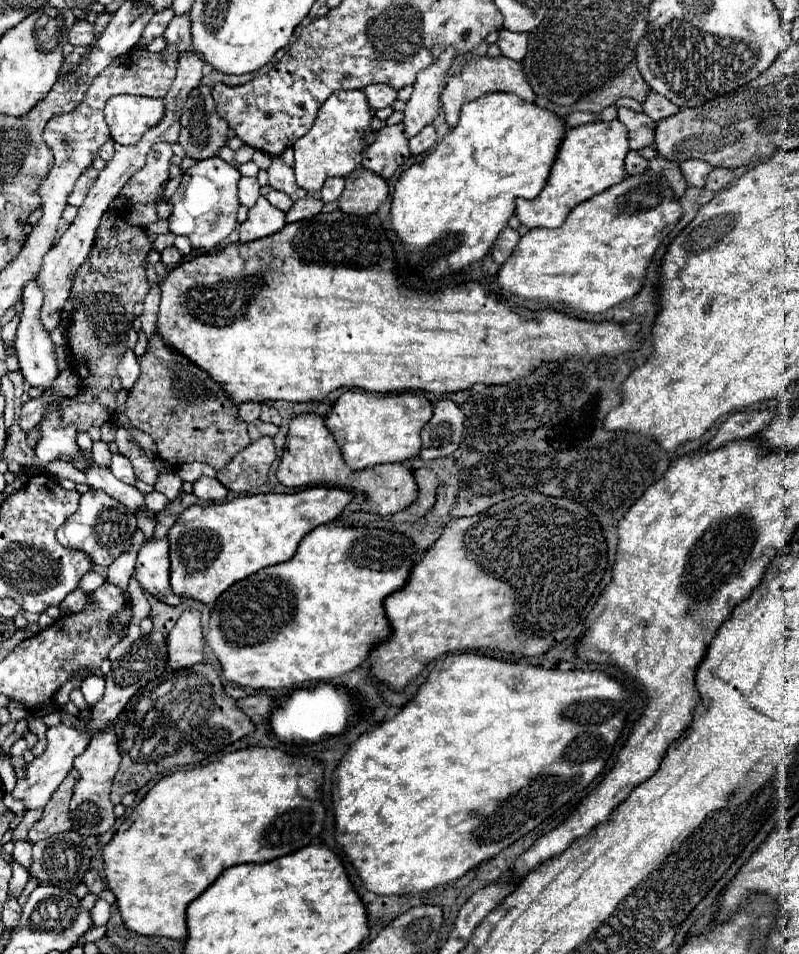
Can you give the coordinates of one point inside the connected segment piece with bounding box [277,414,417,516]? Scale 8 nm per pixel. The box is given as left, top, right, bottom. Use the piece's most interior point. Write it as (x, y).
(311, 456)

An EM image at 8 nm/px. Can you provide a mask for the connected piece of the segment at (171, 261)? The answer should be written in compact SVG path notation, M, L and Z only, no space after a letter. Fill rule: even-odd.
M169 246L169 248L165 248L165 250L161 252L161 262L163 262L163 266L173 268L173 266L179 264L179 260L181 260L181 252L179 252L175 246Z

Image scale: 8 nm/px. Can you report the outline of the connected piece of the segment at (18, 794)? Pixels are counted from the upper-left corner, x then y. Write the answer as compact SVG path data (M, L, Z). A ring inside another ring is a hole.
M57 724L57 726L51 726L47 730L47 748L41 756L37 756L33 762L27 764L27 778L23 780L17 780L17 788L13 790L13 798L17 800L23 800L25 808L43 808L49 800L51 800L51 794L55 792L55 788L63 782L63 778L71 772L73 768L73 760L85 752L87 744L89 744L91 736L89 732L85 730L79 730L79 728L69 728L69 726L63 726L63 724Z

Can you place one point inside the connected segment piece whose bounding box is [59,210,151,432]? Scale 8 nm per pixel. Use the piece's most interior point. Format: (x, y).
(112, 280)

